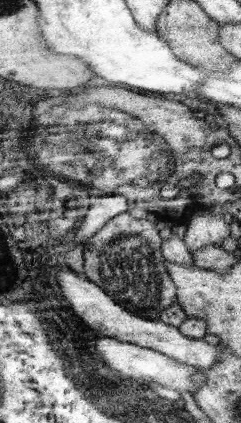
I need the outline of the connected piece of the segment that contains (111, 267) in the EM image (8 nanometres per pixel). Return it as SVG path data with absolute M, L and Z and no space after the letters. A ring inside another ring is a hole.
M128 211L118 214L82 246L85 276L102 287L124 307L146 319L161 316L162 310L177 300L177 286L165 270L161 256L161 236L153 221L133 218Z

